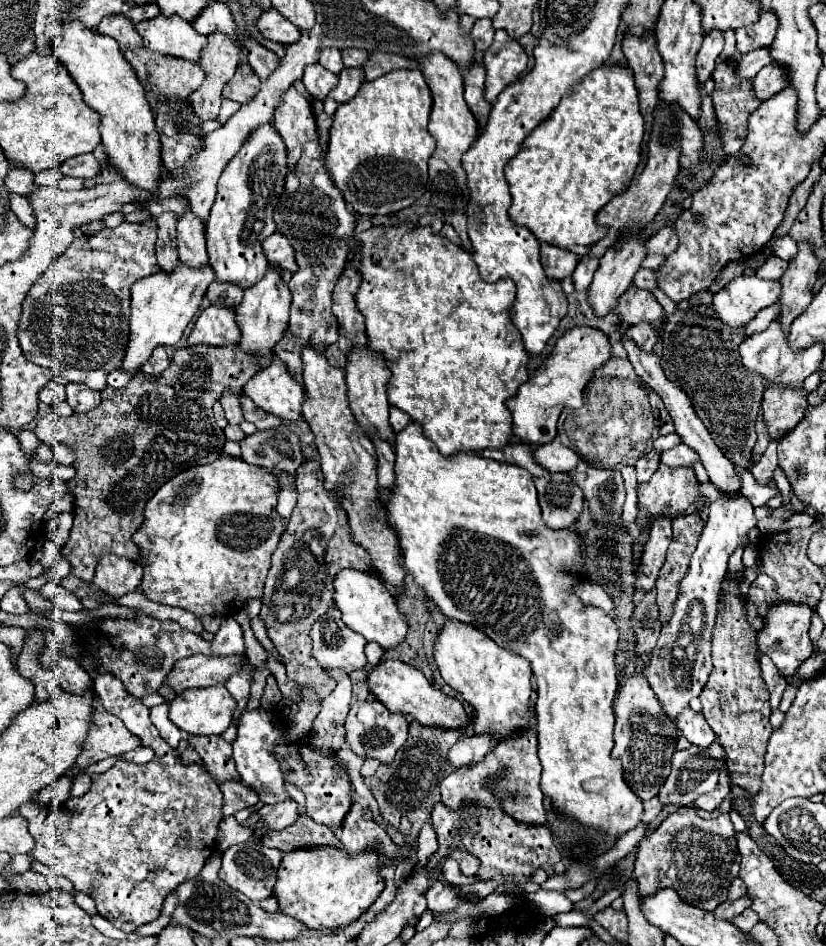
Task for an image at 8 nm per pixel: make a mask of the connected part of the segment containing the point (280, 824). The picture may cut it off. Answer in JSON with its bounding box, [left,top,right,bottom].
[256,799,298,831]

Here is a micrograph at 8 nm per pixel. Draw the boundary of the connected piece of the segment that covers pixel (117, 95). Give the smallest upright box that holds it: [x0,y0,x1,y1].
[52,19,162,205]

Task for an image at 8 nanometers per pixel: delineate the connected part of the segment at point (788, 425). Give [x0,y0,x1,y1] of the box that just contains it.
[762,385,808,437]

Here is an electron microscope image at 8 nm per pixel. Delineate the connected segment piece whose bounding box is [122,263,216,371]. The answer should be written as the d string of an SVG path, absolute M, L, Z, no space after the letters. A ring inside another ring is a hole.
M178 263L172 269L172 273L158 271L154 275L148 275L136 281L136 285L132 285L132 305L130 305L132 333L126 347L122 369L126 371L138 369L142 363L148 361L148 357L152 355L152 349L158 345L176 345L186 325L192 321L192 317L200 309L206 289L214 279L216 279L216 273L212 265L202 265L200 269L194 269L194 267L188 267L186 263Z

